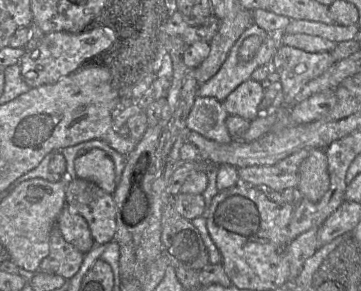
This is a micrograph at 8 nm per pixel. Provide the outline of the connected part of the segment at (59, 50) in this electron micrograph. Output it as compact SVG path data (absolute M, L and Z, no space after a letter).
M109 27L85 29L80 33L47 33L36 48L26 51L22 55L18 63L21 68L21 76L31 88L56 83L59 79L75 72L83 65L88 66L90 60L100 53L110 50L115 42L116 34Z

